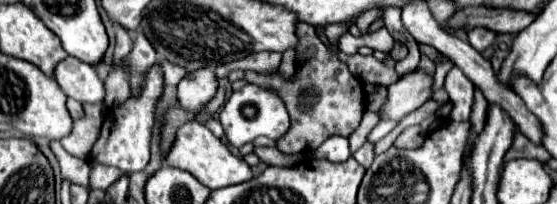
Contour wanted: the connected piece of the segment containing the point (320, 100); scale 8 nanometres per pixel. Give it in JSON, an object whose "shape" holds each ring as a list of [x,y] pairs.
{"shape":[[[300,22],[298,24],[298,48],[296,52],[304,52],[306,48],[316,48],[316,54],[308,62],[300,62],[296,66],[296,74],[290,82],[286,82],[278,72],[276,74],[262,75],[262,84],[259,86],[271,88],[280,96],[284,102],[288,114],[290,114],[290,128],[288,132],[276,140],[276,148],[290,156],[290,154],[306,154],[320,146],[326,138],[330,136],[350,136],[364,114],[364,102],[366,102],[366,92],[362,92],[364,84],[350,74],[348,66],[338,58],[328,52],[324,42],[316,36],[314,26]]]}

